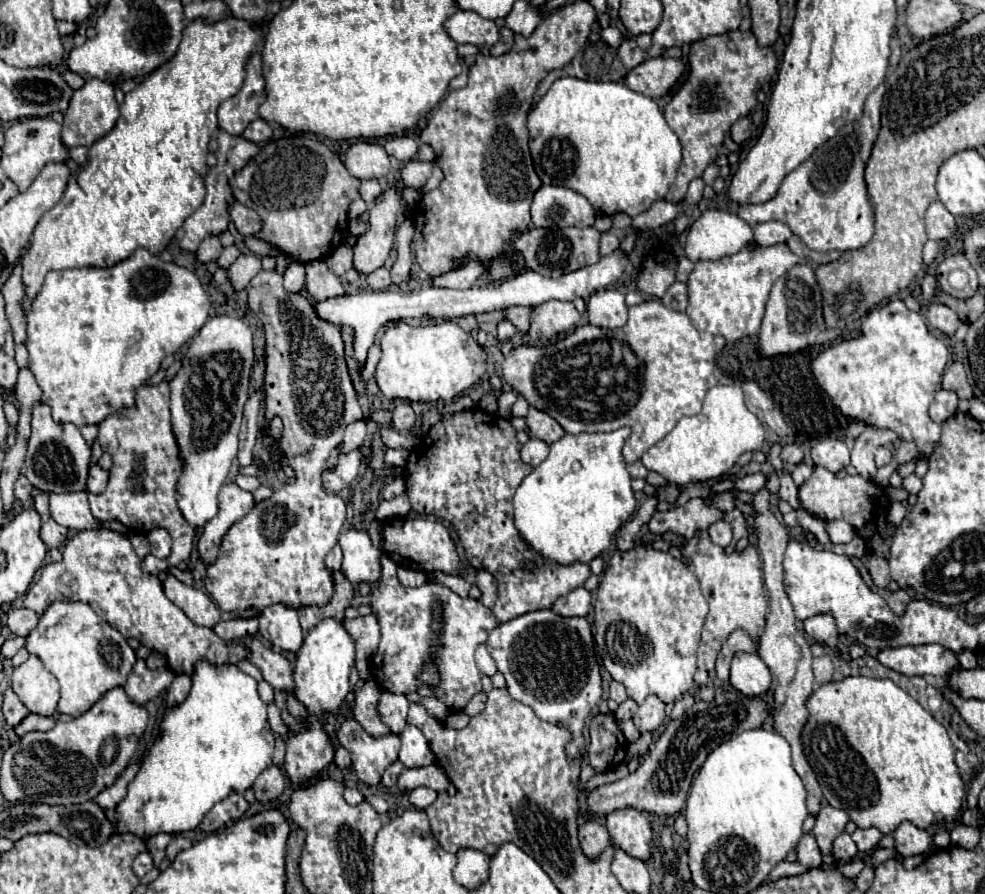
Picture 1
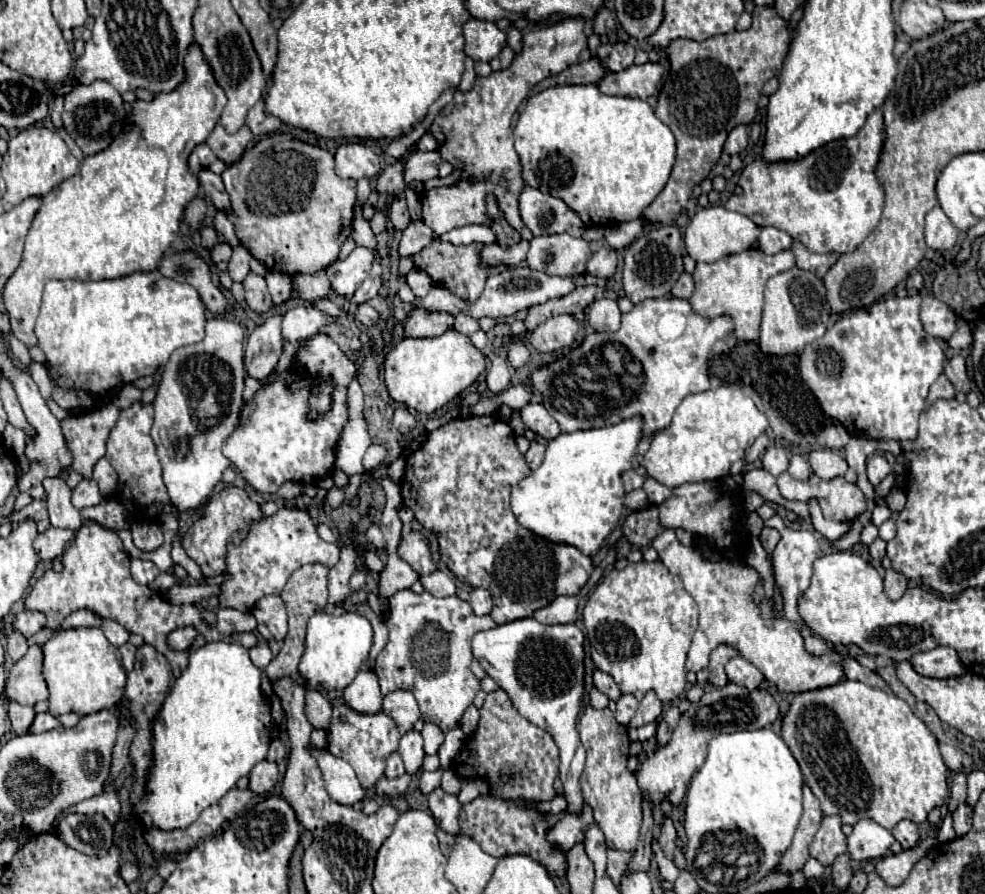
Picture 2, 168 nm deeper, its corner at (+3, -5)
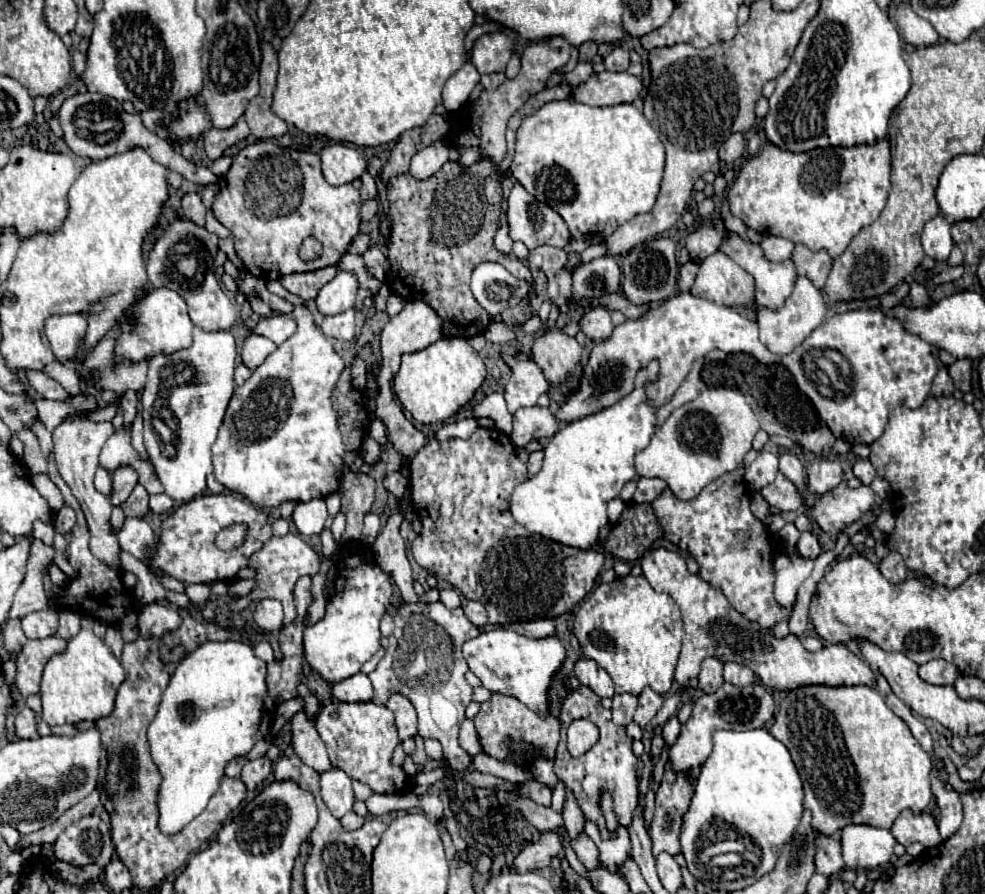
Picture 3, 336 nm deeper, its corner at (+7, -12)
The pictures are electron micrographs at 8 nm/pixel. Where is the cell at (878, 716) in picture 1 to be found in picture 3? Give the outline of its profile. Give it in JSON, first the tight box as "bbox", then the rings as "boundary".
{"bbox":[770,686,934,836],"boundary":[[[802,686],[796,690],[790,690],[784,694],[784,700],[780,702],[780,710],[778,716],[774,718],[774,724],[770,728],[772,736],[782,740],[782,744],[786,744],[786,748],[790,748],[790,756],[798,768],[798,774],[802,776],[802,784],[804,784],[804,808],[810,808],[812,812],[812,826],[826,834],[832,836],[836,830],[842,830],[848,824],[868,824],[874,828],[892,828],[894,820],[898,818],[898,814],[902,810],[912,810],[912,814],[922,814],[926,810],[926,806],[932,802],[932,778],[930,772],[934,768],[932,758],[928,752],[922,750],[920,742],[912,736],[910,728],[906,726],[906,722],[902,718],[898,718],[886,704],[884,698],[878,694],[878,690],[870,688],[870,686]]]}

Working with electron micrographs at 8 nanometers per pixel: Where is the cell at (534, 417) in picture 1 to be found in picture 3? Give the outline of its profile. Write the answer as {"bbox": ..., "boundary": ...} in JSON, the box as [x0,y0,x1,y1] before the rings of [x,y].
{"bbox":[510,408,558,448],"boundary":[[[520,408],[514,414],[514,432],[510,434],[516,448],[524,448],[530,440],[552,438],[558,432],[558,422],[550,408]]]}

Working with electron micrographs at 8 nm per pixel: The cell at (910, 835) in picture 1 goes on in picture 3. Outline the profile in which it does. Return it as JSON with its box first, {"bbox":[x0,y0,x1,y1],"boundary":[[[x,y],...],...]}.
{"bbox":[890,812,942,848],"boundary":[[[902,812],[896,818],[890,832],[902,846],[910,846],[912,842],[920,842],[930,848],[930,846],[938,846],[942,842],[942,838],[938,834],[938,826],[936,826],[934,818],[928,814],[914,816],[912,812]]]}

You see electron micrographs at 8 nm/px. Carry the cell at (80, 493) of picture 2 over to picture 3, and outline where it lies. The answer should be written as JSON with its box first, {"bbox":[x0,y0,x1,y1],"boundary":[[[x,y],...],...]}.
{"bbox":[54,506,76,534],"boundary":[[[62,506],[62,508],[56,512],[54,524],[58,524],[58,528],[62,528],[62,532],[70,534],[70,530],[72,530],[74,524],[76,524],[76,512],[74,512],[70,506]]]}

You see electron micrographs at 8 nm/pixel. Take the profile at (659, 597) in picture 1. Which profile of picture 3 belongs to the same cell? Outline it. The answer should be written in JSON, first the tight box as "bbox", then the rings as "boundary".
{"bbox":[574,576,684,696],"boundary":[[[624,576],[616,578],[610,584],[600,584],[594,592],[584,600],[576,612],[574,620],[574,636],[578,638],[584,658],[598,662],[614,680],[616,694],[632,694],[638,696],[646,686],[650,686],[658,694],[668,694],[674,682],[674,668],[678,662],[678,654],[684,638],[684,622],[682,612],[670,594],[658,594],[648,584],[644,576]]]}

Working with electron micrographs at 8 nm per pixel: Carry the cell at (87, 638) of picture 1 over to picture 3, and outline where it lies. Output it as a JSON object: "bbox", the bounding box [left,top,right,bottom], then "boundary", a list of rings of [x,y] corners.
{"bbox":[42,618,124,726],"boundary":[[[82,618],[82,632],[68,640],[66,650],[54,654],[42,674],[42,720],[50,726],[100,720],[112,714],[116,690],[124,682],[124,670],[112,650],[92,632],[90,618]]]}

